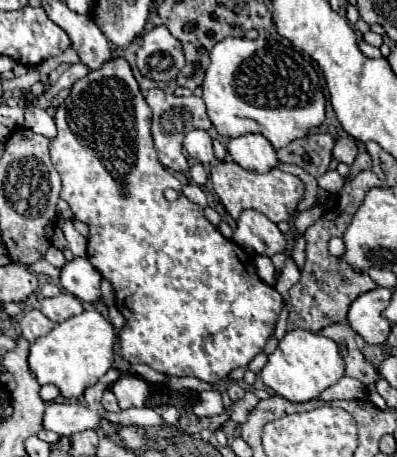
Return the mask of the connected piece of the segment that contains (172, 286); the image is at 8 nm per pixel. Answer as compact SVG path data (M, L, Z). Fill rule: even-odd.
M120 56L112 58L110 62L106 62L100 70L92 70L88 76L80 78L74 86L70 96L64 100L64 104L60 108L56 108L54 114L54 122L58 126L58 134L56 138L50 140L50 158L54 168L58 170L60 178L62 178L62 190L60 190L60 198L66 200L74 212L74 218L86 222L90 226L90 236L88 236L88 260L90 264L102 274L102 278L106 278L114 292L116 292L116 308L120 310L120 314L124 316L126 324L120 330L118 338L120 338L120 346L118 352L120 356L130 362L130 364L148 364L150 368L154 368L156 372L168 374L168 376L194 376L206 382L216 382L222 380L228 372L232 372L238 366L248 366L248 362L252 362L252 358L262 352L262 348L266 346L268 338L274 332L276 320L280 316L282 310L282 296L268 284L264 284L260 280L260 276L256 274L256 266L254 260L250 258L250 254L240 248L236 242L224 238L216 226L212 226L204 214L202 208L194 202L190 202L184 194L182 194L182 182L178 178L174 178L156 158L154 152L154 142L150 136L150 108L144 100L144 96L140 94L138 82L132 76L132 70L128 66L128 62ZM172 188L178 198L176 200L168 200L164 196L164 192Z

